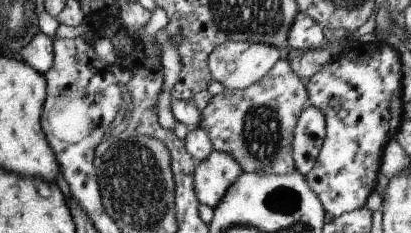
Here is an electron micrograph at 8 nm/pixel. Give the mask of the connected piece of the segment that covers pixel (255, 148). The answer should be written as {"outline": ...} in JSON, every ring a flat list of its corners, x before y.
{"outline":[[283,56,273,65,267,75,258,79,253,85,241,90,224,88,223,93,214,95,209,105,201,110,200,127,207,131,214,149,231,155,241,165,243,172,263,171,263,173,287,175,296,169,293,157,291,157,294,129,299,116,309,104,306,82,293,73,289,59]]}

